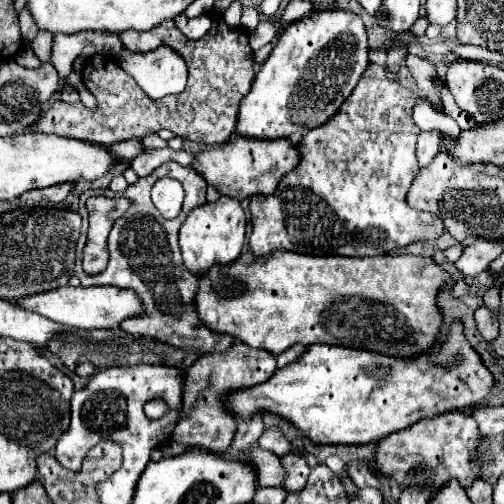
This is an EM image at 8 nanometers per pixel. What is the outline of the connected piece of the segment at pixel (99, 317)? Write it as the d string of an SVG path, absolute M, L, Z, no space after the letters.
M58 287L40 295L28 295L28 299L16 299L18 307L36 311L56 323L80 329L110 329L118 327L126 317L142 313L142 303L134 291L118 287Z

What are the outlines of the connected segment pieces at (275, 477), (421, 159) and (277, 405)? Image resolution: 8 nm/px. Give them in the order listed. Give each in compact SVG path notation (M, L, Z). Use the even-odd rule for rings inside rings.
M252 447L246 453L246 457L252 459L252 463L256 463L260 487L284 487L286 469L278 455L274 455L272 451L266 451L262 447Z
M428 131L428 133L420 133L418 137L418 147L416 147L416 157L418 157L418 167L424 169L432 163L432 159L438 155L440 151L440 131Z
M452 319L440 347L428 353L420 353L412 359L394 359L388 355L376 355L372 351L360 351L338 345L312 345L296 363L278 369L266 383L230 393L226 403L228 409L242 421L248 421L258 411L278 413L290 419L302 431L302 435L306 435L314 443L372 443L394 431L408 429L420 419L444 415L448 411L466 411L472 405L484 401L486 393L494 387L494 375L488 371L474 347L468 343L462 329L464 327L460 319Z

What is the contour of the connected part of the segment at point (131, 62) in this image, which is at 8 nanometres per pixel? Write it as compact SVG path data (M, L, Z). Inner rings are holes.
M160 45L156 51L132 53L122 49L118 63L152 99L162 99L170 93L182 93L186 87L186 63L168 45Z

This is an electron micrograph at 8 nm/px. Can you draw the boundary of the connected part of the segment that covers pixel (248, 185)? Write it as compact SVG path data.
M236 137L224 145L216 145L196 153L196 171L214 185L222 195L238 201L250 199L252 195L272 195L280 179L300 163L300 149L290 139L246 139Z

